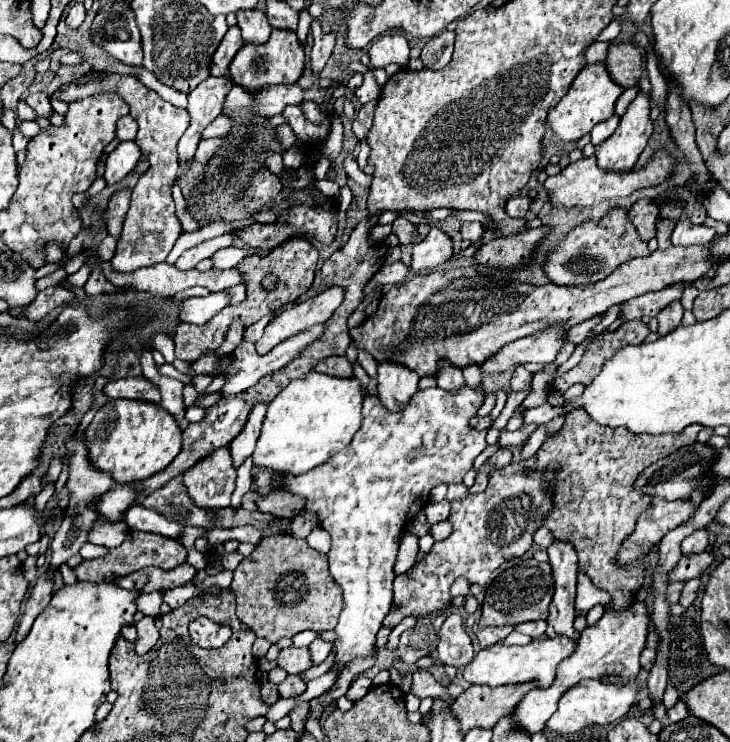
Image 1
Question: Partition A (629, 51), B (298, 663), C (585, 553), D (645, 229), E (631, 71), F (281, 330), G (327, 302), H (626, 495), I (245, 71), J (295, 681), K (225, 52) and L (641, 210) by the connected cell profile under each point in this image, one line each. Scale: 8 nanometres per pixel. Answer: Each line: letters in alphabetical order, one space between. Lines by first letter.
A E
B
C H
D L
F G
I
J
K

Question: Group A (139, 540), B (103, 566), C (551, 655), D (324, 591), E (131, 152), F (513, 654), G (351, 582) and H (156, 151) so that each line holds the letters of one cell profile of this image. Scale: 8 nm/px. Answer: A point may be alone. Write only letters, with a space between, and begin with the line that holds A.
A B
C F
D
E
G
H

